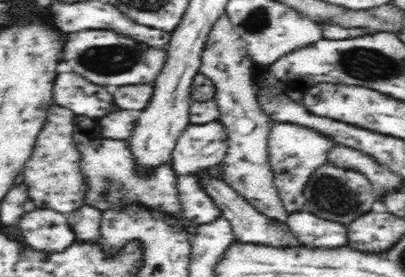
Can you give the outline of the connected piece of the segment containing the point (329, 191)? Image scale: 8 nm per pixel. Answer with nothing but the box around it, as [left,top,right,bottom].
[303,163,378,226]

